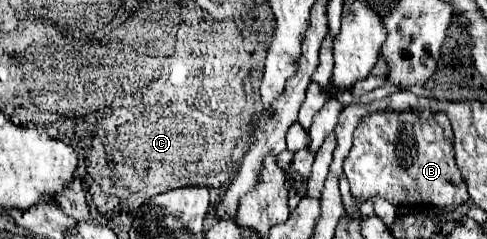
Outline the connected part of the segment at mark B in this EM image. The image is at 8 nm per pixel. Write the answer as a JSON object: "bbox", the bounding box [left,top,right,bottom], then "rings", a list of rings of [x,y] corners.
{"bbox":[343,113,469,207],"rings":[[[373,113],[363,117],[343,169],[351,193],[361,201],[381,197],[395,207],[405,207],[463,205],[469,199],[463,175],[455,165],[453,145],[443,137],[443,129],[435,119],[425,121],[417,113]]]}

